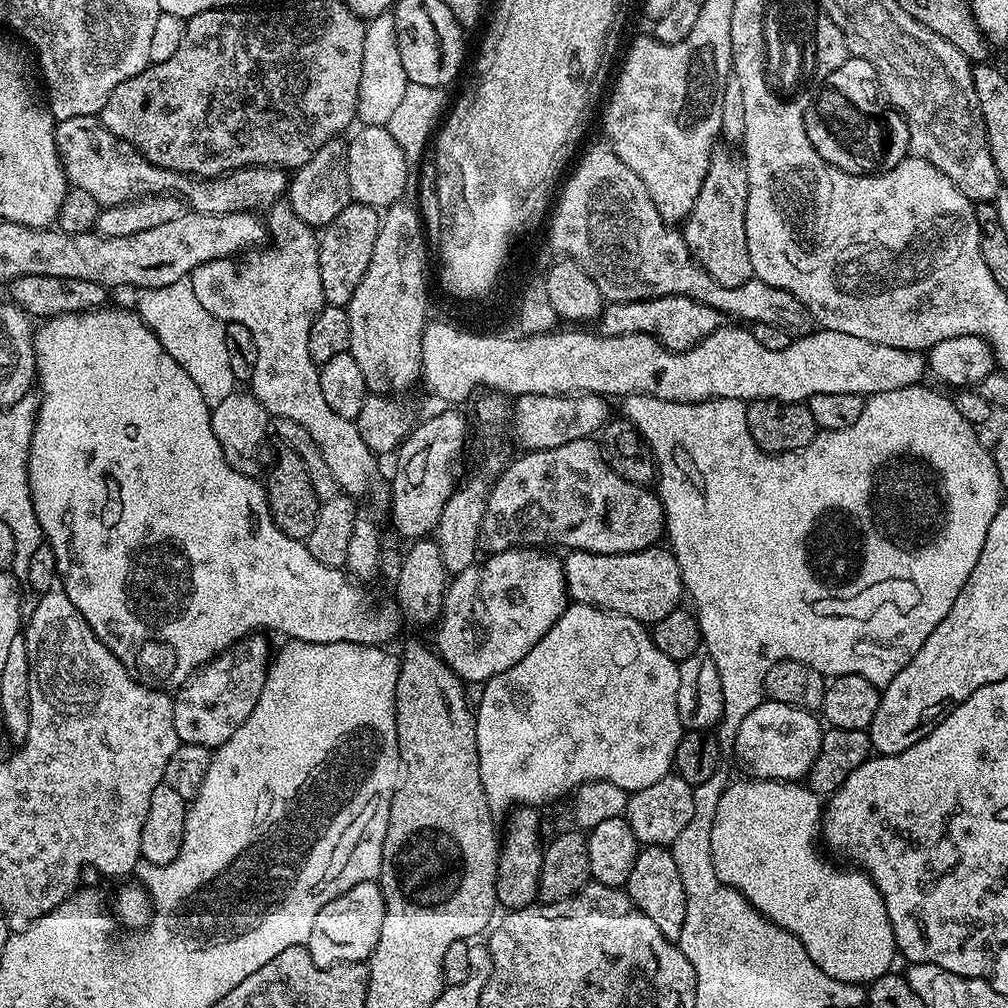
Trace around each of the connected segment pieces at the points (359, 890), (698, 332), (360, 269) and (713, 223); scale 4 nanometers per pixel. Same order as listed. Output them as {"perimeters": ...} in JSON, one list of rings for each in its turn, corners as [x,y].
{"perimeters":[[[[376,880],[358,882],[346,894],[326,902],[310,926],[310,938],[307,942],[308,953],[314,962],[323,968],[335,964],[359,964],[372,955],[374,946],[378,946],[378,934],[382,934],[384,917],[384,895]]],[[[664,295],[662,298],[648,300],[611,301],[601,312],[598,330],[603,336],[645,333],[659,340],[672,352],[684,352],[705,340],[714,330],[723,327],[723,324],[724,317],[721,313],[705,303],[680,295]]],[[[349,202],[319,233],[320,253],[318,260],[322,270],[322,290],[324,303],[347,306],[350,298],[354,298],[354,290],[358,290],[358,282],[366,274],[366,266],[370,266],[370,254],[374,254],[374,246],[380,229],[381,213],[377,209]]],[[[717,150],[712,153],[712,161],[706,170],[706,178],[702,178],[702,190],[698,190],[698,202],[694,202],[694,210],[690,210],[688,219],[683,221],[682,235],[688,244],[688,251],[693,260],[701,264],[722,286],[742,286],[742,282],[753,279],[750,266],[750,250],[746,250],[746,198],[748,197],[748,171],[743,159],[736,156],[735,151]]]]}

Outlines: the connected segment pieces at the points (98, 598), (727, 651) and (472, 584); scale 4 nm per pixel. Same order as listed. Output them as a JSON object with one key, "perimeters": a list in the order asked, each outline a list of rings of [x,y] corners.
{"perimeters":[[[[108,307],[64,312],[45,319],[41,323],[44,325],[41,328],[39,325],[34,332],[40,402],[28,451],[28,485],[31,507],[36,515],[34,524],[44,531],[43,539],[54,550],[63,592],[70,602],[74,602],[74,606],[78,606],[82,618],[90,622],[90,630],[94,630],[94,634],[123,664],[131,666],[137,673],[145,672],[149,681],[168,690],[179,688],[199,668],[261,630],[281,632],[284,638],[318,642],[321,646],[326,642],[391,645],[391,640],[400,632],[402,621],[400,605],[395,599],[389,593],[387,596],[372,588],[376,586],[357,582],[347,571],[322,566],[322,562],[310,554],[305,541],[292,540],[282,534],[272,517],[265,485],[255,476],[238,474],[238,470],[226,462],[226,454],[222,454],[222,446],[218,446],[218,438],[214,438],[212,408],[206,398],[202,398],[202,390],[194,386],[194,378],[190,378],[190,374],[186,374],[186,370],[182,370],[182,366],[178,366],[170,354],[166,354],[162,342],[139,312],[131,307]]],[[[924,386],[899,388],[897,392],[875,392],[874,395],[865,399],[862,414],[858,418],[858,422],[854,422],[854,426],[846,426],[846,430],[820,432],[807,446],[801,448],[798,452],[778,452],[775,454],[764,452],[754,442],[746,422],[748,404],[743,400],[722,398],[721,400],[699,400],[696,404],[687,404],[677,400],[663,400],[657,396],[629,396],[623,401],[623,404],[623,419],[628,420],[629,423],[633,424],[640,431],[640,435],[644,437],[644,443],[648,445],[648,450],[652,453],[652,458],[656,462],[658,479],[655,481],[654,491],[660,497],[664,507],[666,540],[669,540],[667,543],[670,545],[670,551],[676,557],[680,567],[680,576],[684,579],[687,595],[689,597],[692,595],[692,600],[696,603],[697,609],[695,608],[694,615],[696,623],[700,626],[700,639],[703,651],[712,659],[714,666],[718,666],[718,678],[722,678],[724,717],[721,718],[714,735],[720,741],[720,751],[724,754],[731,753],[735,749],[738,726],[742,726],[742,718],[746,718],[746,714],[750,714],[750,710],[754,710],[765,700],[764,679],[766,678],[766,670],[770,670],[770,666],[774,666],[774,662],[797,660],[814,670],[818,670],[825,678],[858,674],[877,686],[889,684],[898,674],[898,670],[902,670],[910,662],[910,658],[914,658],[914,654],[922,646],[922,642],[926,642],[926,638],[930,638],[930,634],[934,634],[934,626],[938,626],[938,622],[942,622],[942,618],[946,618],[946,614],[950,614],[950,606],[954,606],[958,594],[962,594],[962,586],[966,586],[970,574],[974,574],[974,566],[978,566],[978,554],[982,554],[982,546],[986,546],[986,534],[990,530],[992,516],[998,514],[1002,503],[1002,497],[1000,497],[1002,489],[996,463],[992,461],[991,451],[987,447],[984,449],[983,442],[976,437],[977,429],[970,422],[966,422],[966,418],[962,418],[962,414],[958,414],[955,403],[949,397],[947,400],[946,397],[938,392],[927,392]]],[[[524,546],[511,552],[493,552],[485,564],[471,564],[451,577],[448,591],[444,593],[444,607],[435,625],[434,648],[461,680],[486,682],[491,676],[510,670],[510,666],[521,660],[568,609],[570,597],[564,581],[564,567],[548,552],[551,551],[541,551],[536,546]]]]}

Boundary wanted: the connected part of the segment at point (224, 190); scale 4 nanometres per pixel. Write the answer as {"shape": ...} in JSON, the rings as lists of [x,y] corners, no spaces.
{"shape":[[[79,116],[59,121],[56,126],[56,145],[64,173],[71,187],[94,194],[102,206],[126,204],[145,196],[172,194],[183,198],[194,212],[225,216],[231,212],[252,212],[267,209],[287,193],[290,176],[285,169],[271,166],[238,168],[223,176],[197,178],[183,172],[171,172],[151,164],[130,142],[110,134],[96,116]]]}

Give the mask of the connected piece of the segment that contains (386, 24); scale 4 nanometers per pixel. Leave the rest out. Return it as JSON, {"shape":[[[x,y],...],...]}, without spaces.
{"shape":[[[391,11],[371,17],[365,23],[366,39],[362,41],[362,82],[358,82],[356,115],[361,125],[387,125],[394,110],[401,105],[408,86],[408,75],[402,70],[402,54],[398,54],[398,34]]]}

